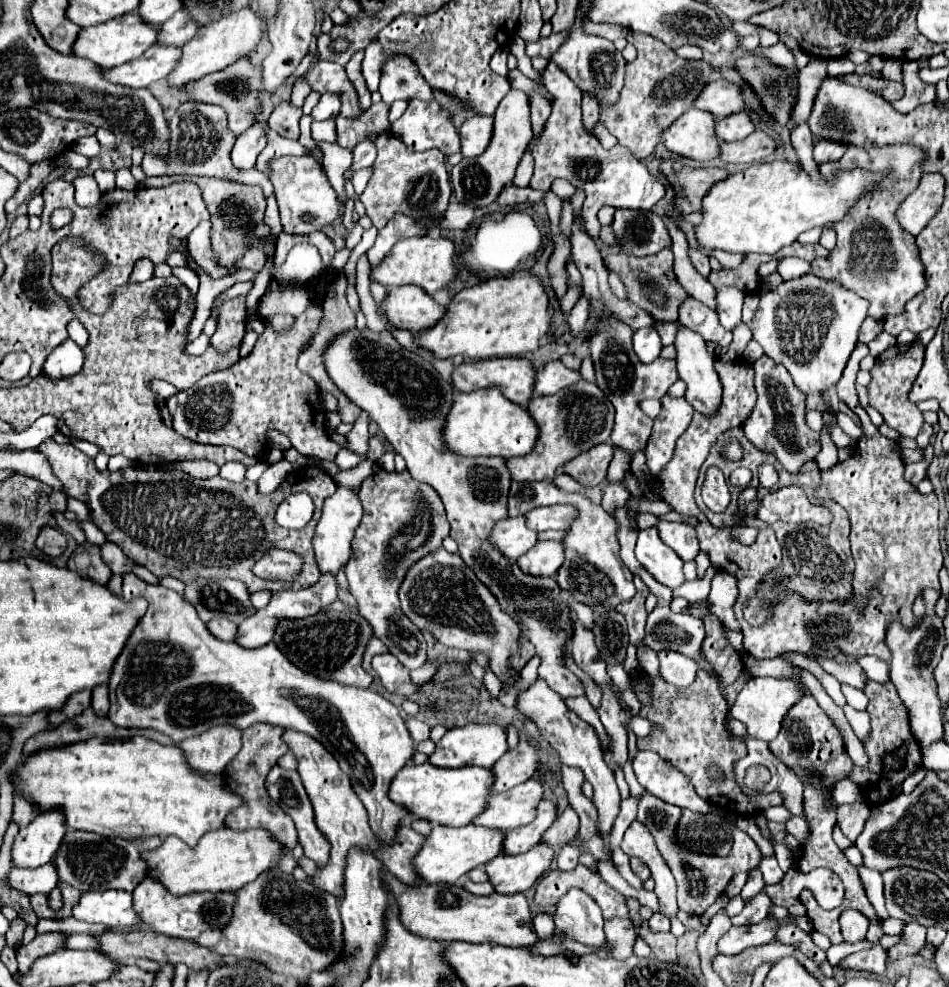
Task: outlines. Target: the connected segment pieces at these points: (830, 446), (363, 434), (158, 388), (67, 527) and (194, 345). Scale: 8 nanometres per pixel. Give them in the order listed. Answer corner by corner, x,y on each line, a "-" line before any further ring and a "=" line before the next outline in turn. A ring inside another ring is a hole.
826,426
820,430
820,444
822,444
822,452
818,452
818,458
814,458
814,460
816,460
816,464
818,464
820,470
832,468
838,462
838,448
834,446
834,442
832,442
830,432
828,432
=
362,411
356,420
356,424
354,424
354,428
346,434
346,444
344,444
346,450
350,450
358,456
364,456
362,460
366,460
366,456
368,456
368,438
370,438
368,422
368,414
=
162,380
150,382
150,390
154,390
154,394
160,396
160,398
170,398
172,394
176,394
176,388
168,382
162,382
=
54,512
54,518
56,518
58,526
62,528
62,532
66,532
66,534
72,534
72,536
76,538
76,542
78,542
78,544
82,544
82,542
86,540
86,536
84,536
84,532
80,530
78,522
70,522
70,520
66,520
62,512
=
200,334
194,342
190,342
190,346
188,346
184,352
186,352
186,354
190,354
190,356
200,356
200,354
204,354
204,352
206,352
208,344
210,344
210,338
208,338
206,334

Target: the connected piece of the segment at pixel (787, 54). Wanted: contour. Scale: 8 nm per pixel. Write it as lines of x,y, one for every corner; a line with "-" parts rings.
778,42
776,46
770,46
770,48
760,48
760,54
766,56
772,64
776,64
780,68
786,68
786,70
794,70
796,68
792,52
782,42

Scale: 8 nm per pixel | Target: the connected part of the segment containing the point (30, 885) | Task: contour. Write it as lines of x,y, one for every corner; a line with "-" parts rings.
50,864
46,866
40,866
40,868
34,868
34,870
24,870
24,868
12,868
10,874
8,874
8,886
26,894
26,896
32,896
32,894
48,894
56,888
58,884
58,874

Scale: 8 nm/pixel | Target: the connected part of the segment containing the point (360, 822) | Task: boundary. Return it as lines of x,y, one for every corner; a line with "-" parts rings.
286,730
284,736
286,736
284,740
288,742
288,746
292,748
292,752
298,758
298,774
300,774
300,778
304,782
304,788
306,788
310,800
312,800
314,814
316,814
316,826
332,846
328,864
318,866
318,872
310,880
322,892
342,896
342,892
344,892
344,868
346,868
348,850
352,846
368,848
374,840
374,832
370,830
370,824
368,824
368,812
362,806
356,792
352,790
350,780
346,778
346,774
342,774
338,762
334,762
334,758
330,758
330,754
326,754
326,750
322,750
320,742
314,742
314,738
310,738
308,734
296,732
296,730

